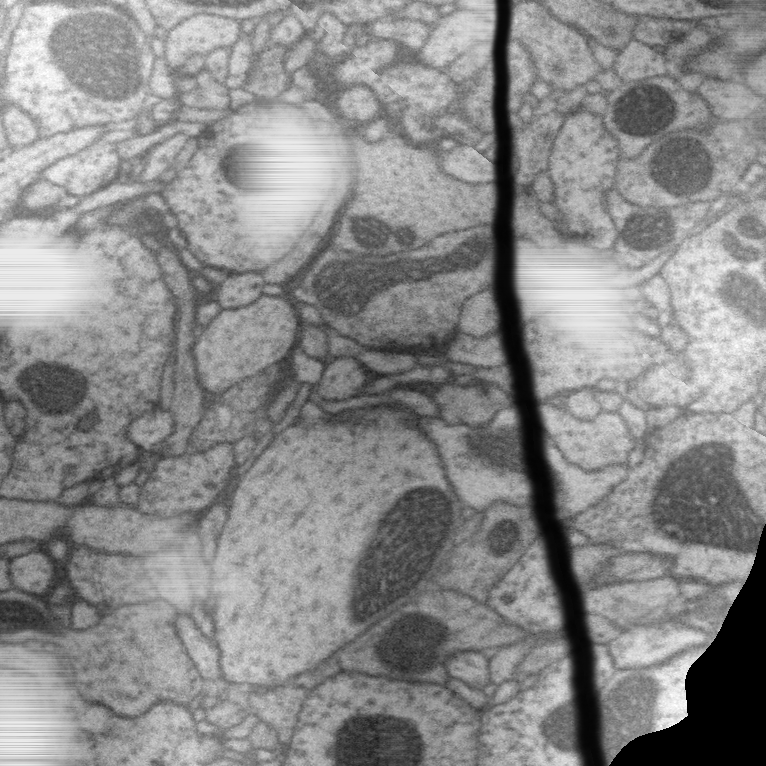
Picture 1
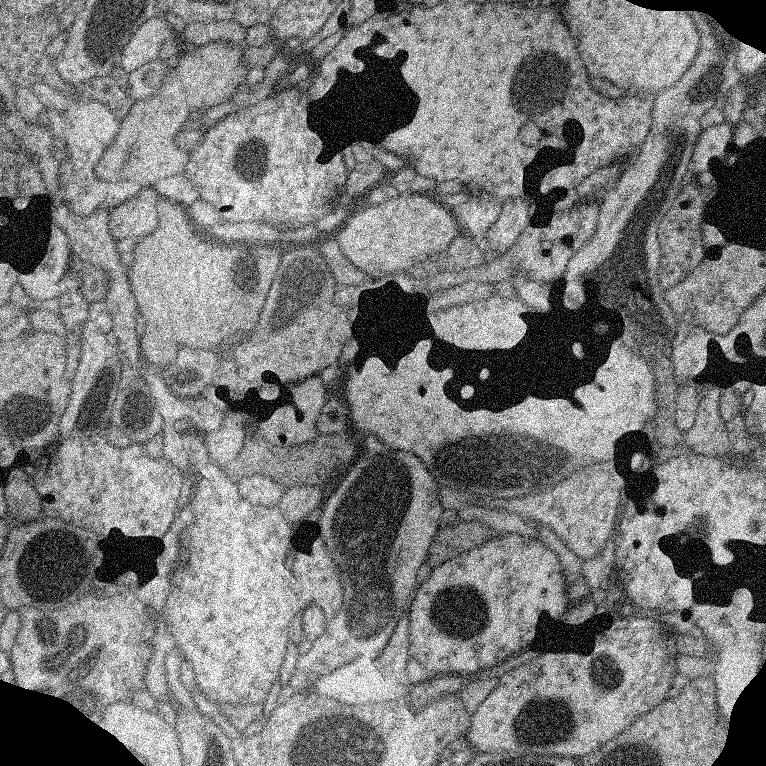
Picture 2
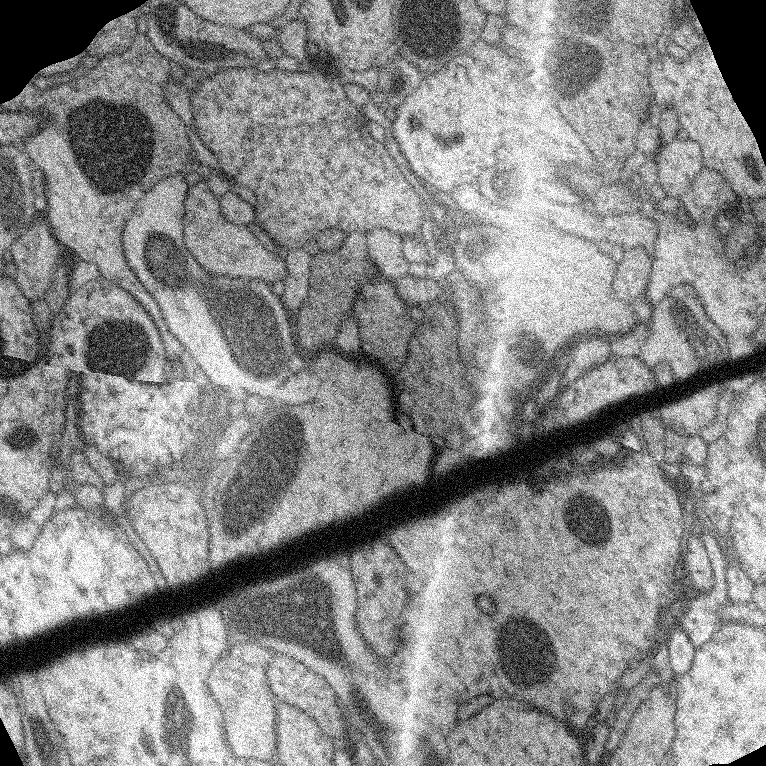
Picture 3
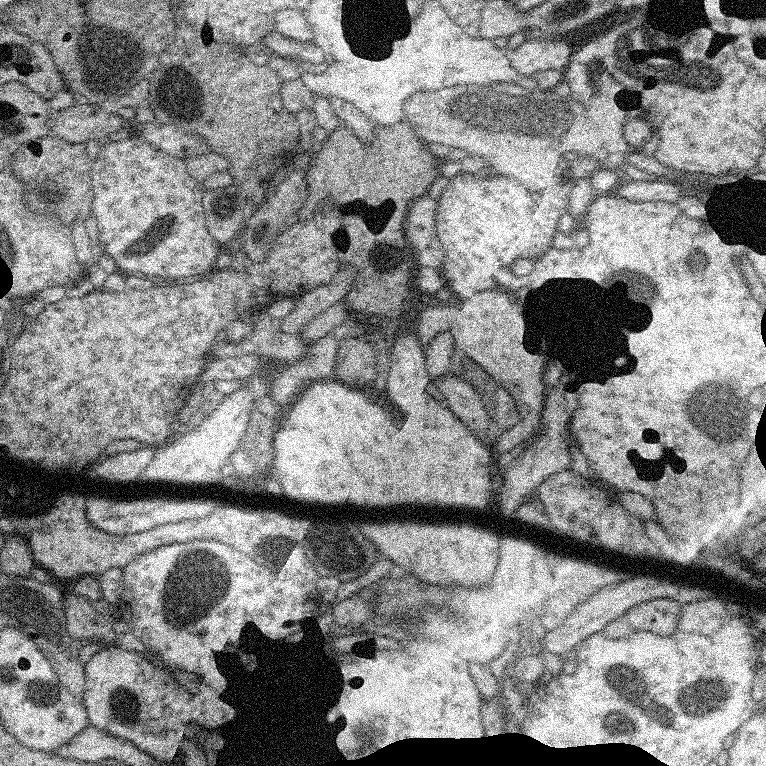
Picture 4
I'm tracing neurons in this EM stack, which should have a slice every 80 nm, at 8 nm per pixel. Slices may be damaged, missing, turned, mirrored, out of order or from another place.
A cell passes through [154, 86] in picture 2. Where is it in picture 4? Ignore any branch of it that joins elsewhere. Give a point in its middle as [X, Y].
[429, 54]

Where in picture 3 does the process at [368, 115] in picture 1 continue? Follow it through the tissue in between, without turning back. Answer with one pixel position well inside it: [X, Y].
[629, 283]

